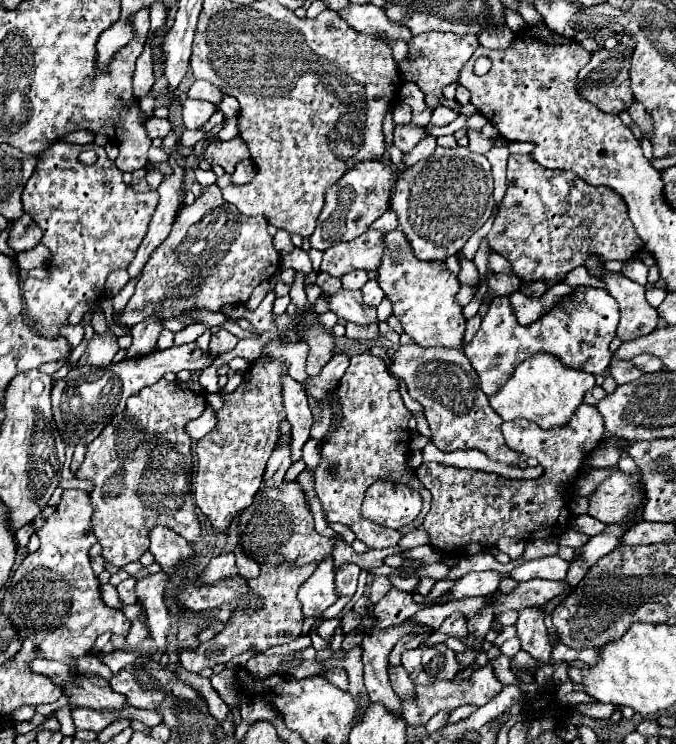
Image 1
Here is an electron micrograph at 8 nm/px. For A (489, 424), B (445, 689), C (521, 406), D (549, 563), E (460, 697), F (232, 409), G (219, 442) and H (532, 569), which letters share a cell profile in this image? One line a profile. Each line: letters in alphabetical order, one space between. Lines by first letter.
A
B E
C
D H
F G

